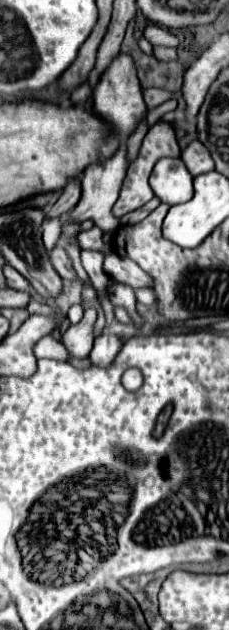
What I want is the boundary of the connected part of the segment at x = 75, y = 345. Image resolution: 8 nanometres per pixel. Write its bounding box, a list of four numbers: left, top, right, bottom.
[62,307,97,359]

